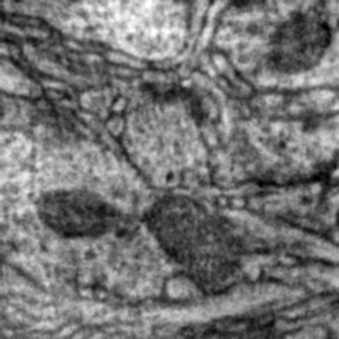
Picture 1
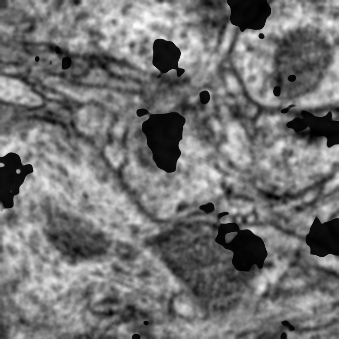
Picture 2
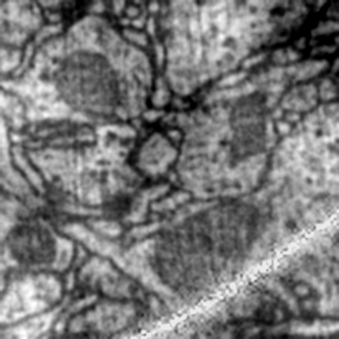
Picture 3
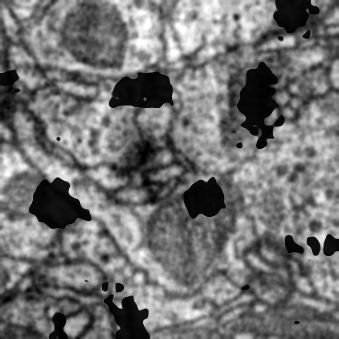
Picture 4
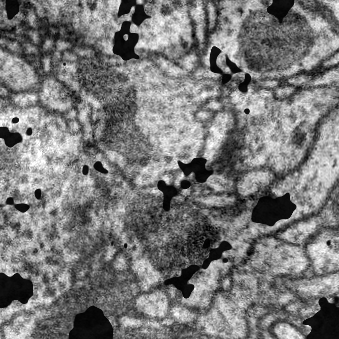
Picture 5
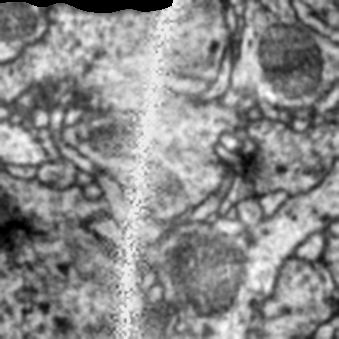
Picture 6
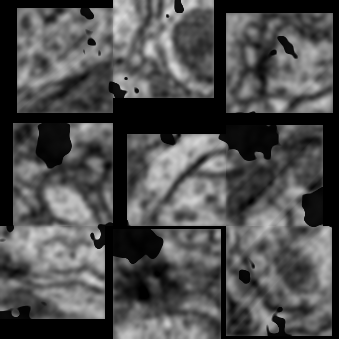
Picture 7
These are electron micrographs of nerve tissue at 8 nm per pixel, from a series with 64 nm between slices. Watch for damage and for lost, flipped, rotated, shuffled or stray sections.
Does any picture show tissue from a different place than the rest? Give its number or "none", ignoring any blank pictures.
none

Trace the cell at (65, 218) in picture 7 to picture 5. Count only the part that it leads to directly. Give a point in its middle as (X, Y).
(14, 71)

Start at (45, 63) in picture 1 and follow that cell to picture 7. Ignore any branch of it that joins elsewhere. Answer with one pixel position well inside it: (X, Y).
(310, 241)

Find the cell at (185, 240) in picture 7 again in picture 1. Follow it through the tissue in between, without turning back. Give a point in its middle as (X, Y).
(97, 98)

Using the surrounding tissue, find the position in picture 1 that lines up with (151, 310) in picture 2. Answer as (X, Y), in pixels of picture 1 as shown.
(141, 299)

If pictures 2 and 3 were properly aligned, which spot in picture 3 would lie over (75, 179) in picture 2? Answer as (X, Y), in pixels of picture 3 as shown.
(323, 148)

